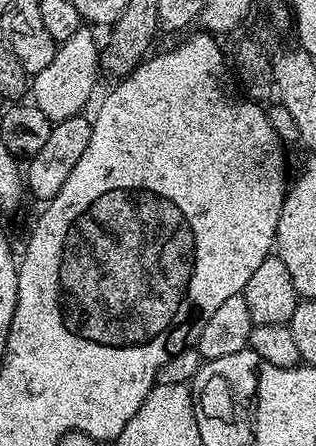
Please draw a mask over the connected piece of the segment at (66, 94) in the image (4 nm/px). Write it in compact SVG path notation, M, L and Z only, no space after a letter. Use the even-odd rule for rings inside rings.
M82 28L70 36L70 40L59 43L54 60L50 60L47 68L42 68L30 82L30 98L53 124L62 120L70 120L81 113L84 105L92 98L92 89L96 86L96 74L100 70L101 47L96 46L93 31ZM89 30L89 31L88 31Z

